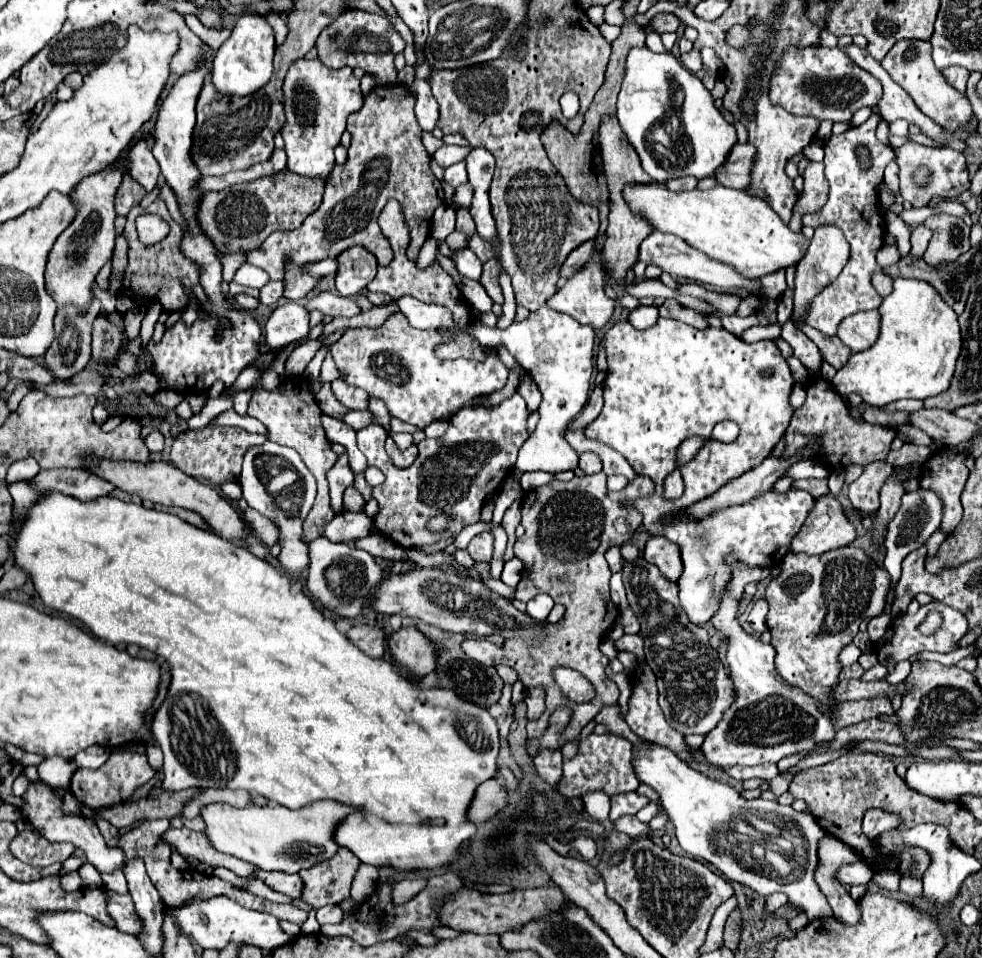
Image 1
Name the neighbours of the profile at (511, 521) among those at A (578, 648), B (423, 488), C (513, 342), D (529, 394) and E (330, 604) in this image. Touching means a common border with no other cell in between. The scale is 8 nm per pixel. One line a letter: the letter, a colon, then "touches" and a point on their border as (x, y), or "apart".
A: touches (520, 511)
B: apart
C: touches (507, 509)
D: apart
E: apart

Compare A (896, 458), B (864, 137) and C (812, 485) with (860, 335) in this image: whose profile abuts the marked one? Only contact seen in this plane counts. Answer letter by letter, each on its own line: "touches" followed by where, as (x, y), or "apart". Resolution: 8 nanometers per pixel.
A: apart
B: touches (852, 314)
C: apart

